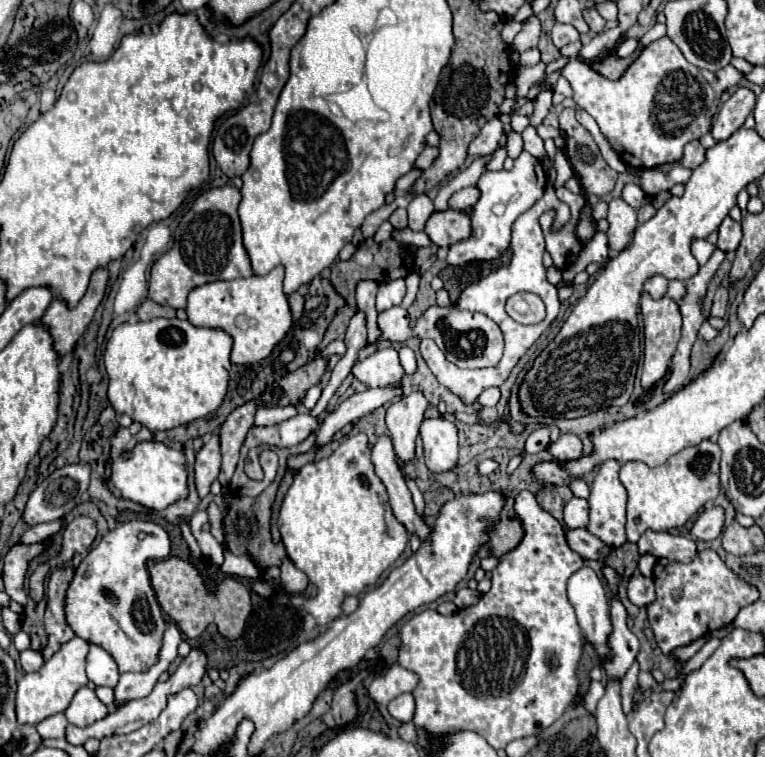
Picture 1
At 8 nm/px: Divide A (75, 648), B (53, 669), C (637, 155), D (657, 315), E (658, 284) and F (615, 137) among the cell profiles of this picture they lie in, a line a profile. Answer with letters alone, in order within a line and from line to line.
A B
C F
D
E

